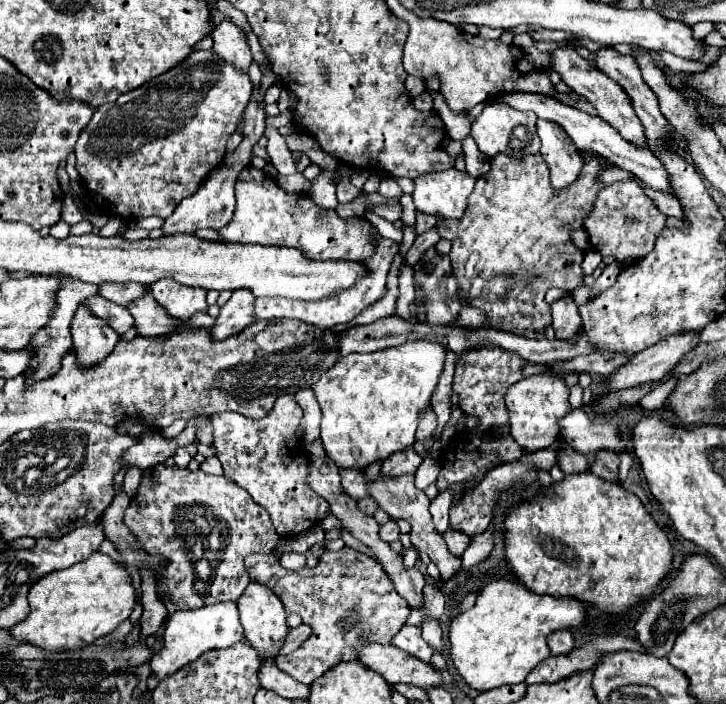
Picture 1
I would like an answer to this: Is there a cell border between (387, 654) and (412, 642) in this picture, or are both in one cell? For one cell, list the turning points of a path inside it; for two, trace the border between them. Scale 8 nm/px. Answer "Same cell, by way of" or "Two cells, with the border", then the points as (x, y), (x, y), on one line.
Two cells, with the border (391, 644), (398, 649), (403, 649), (414, 657), (418, 657), (422, 661), (430, 662)

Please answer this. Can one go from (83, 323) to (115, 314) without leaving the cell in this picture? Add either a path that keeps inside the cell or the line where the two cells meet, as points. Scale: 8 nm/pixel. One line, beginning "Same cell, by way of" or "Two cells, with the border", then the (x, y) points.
Two cells, with the border (84, 302), (94, 315), (101, 317), (101, 320), (106, 321), (121, 336)

